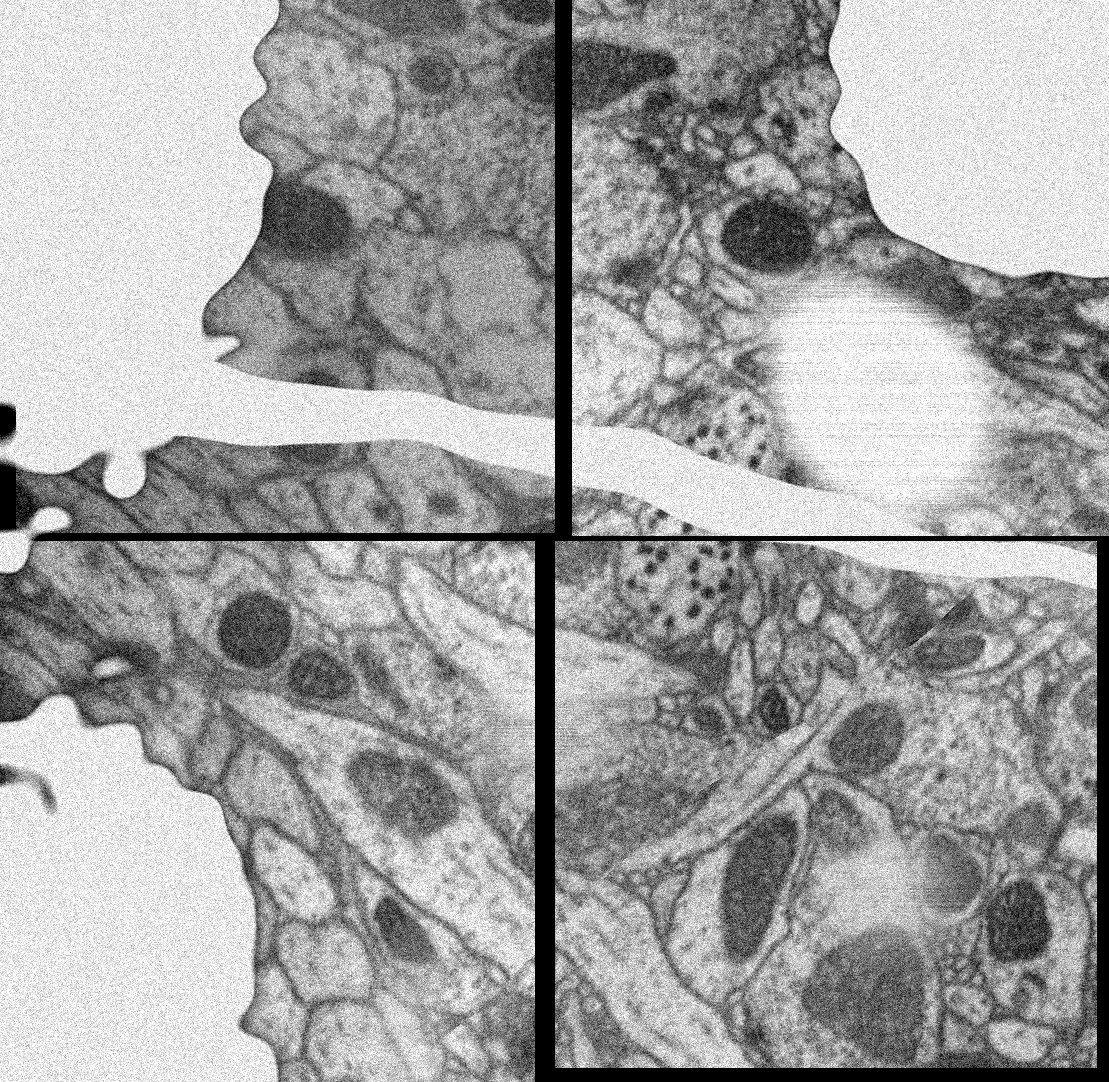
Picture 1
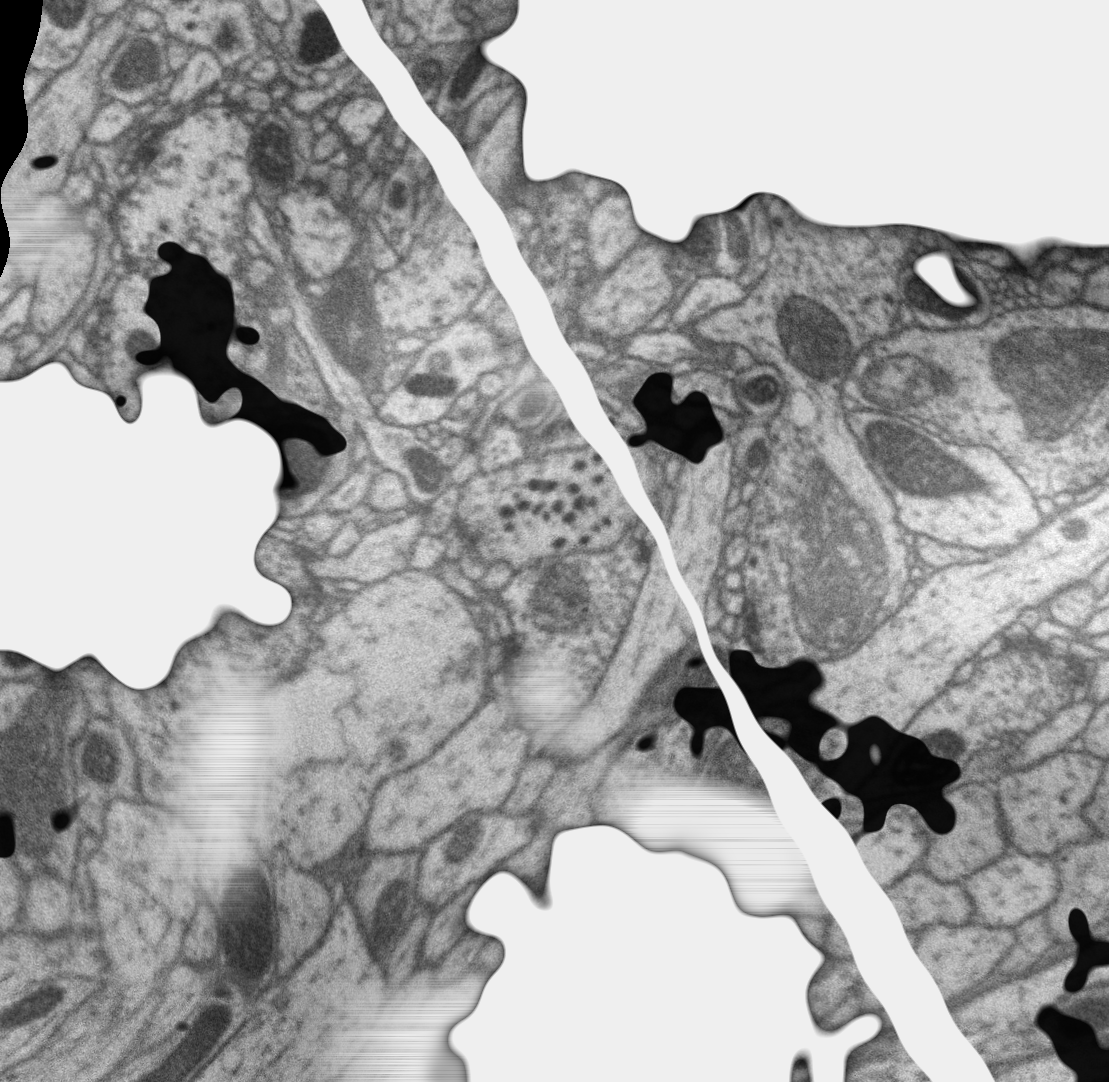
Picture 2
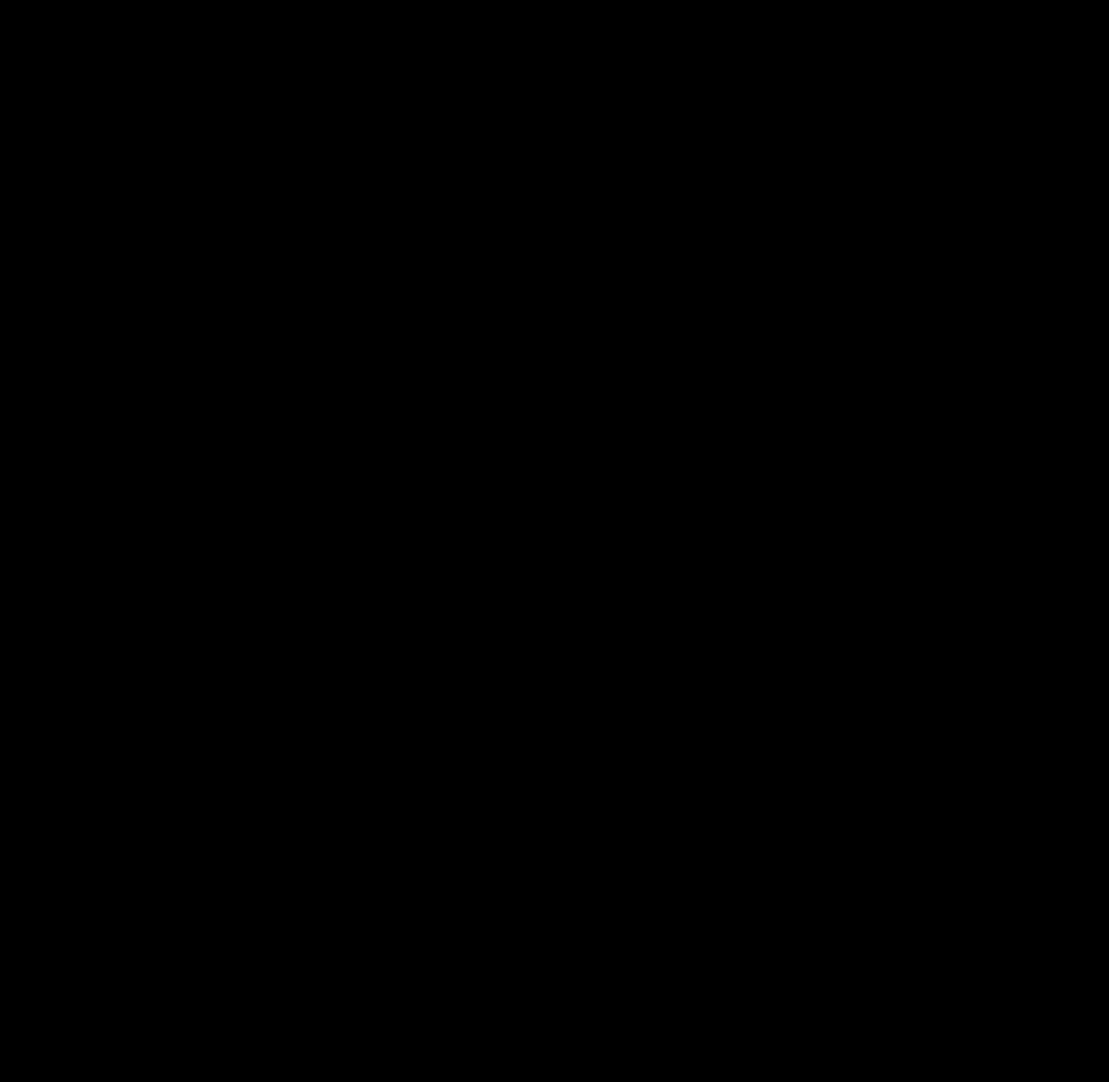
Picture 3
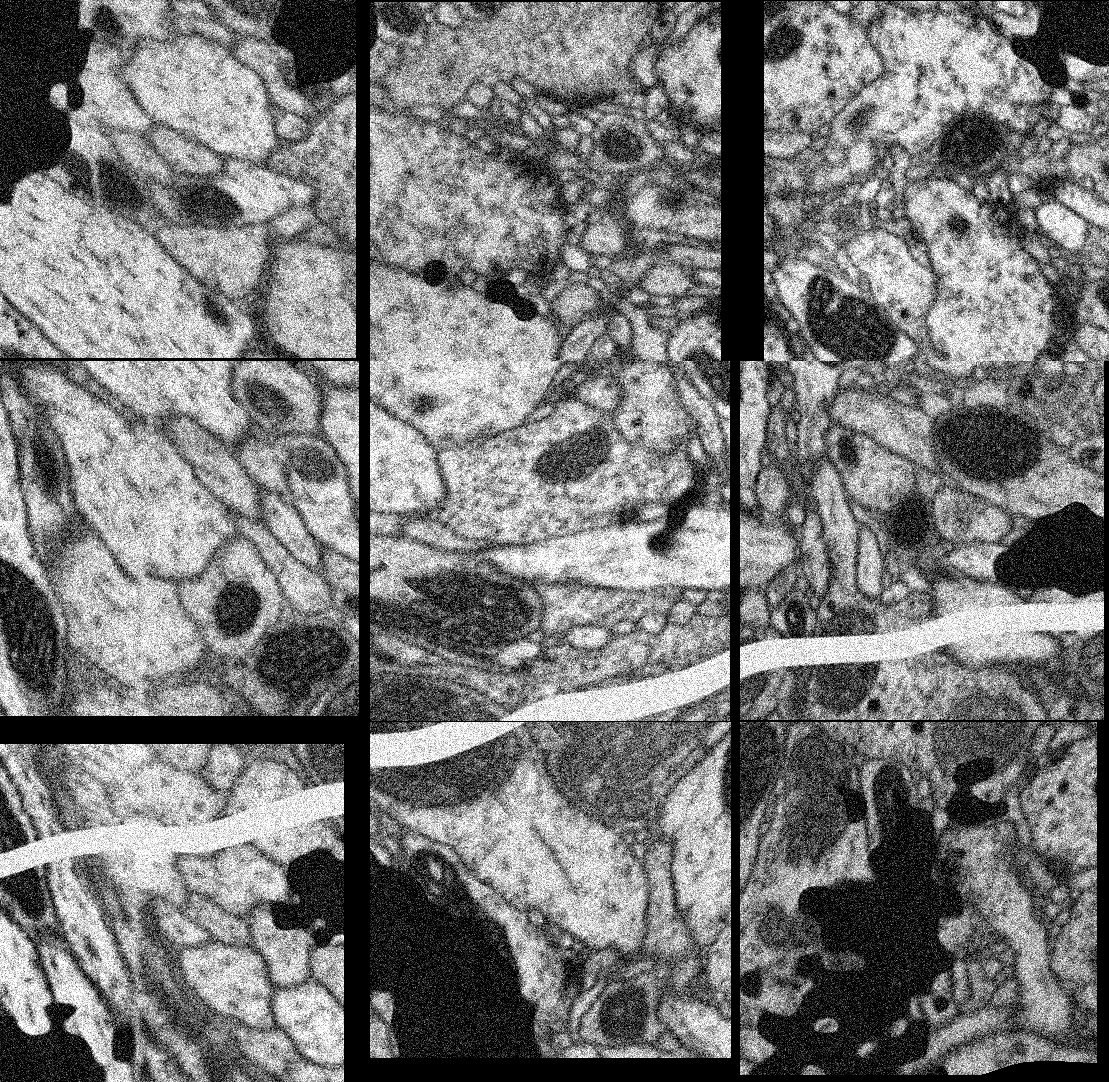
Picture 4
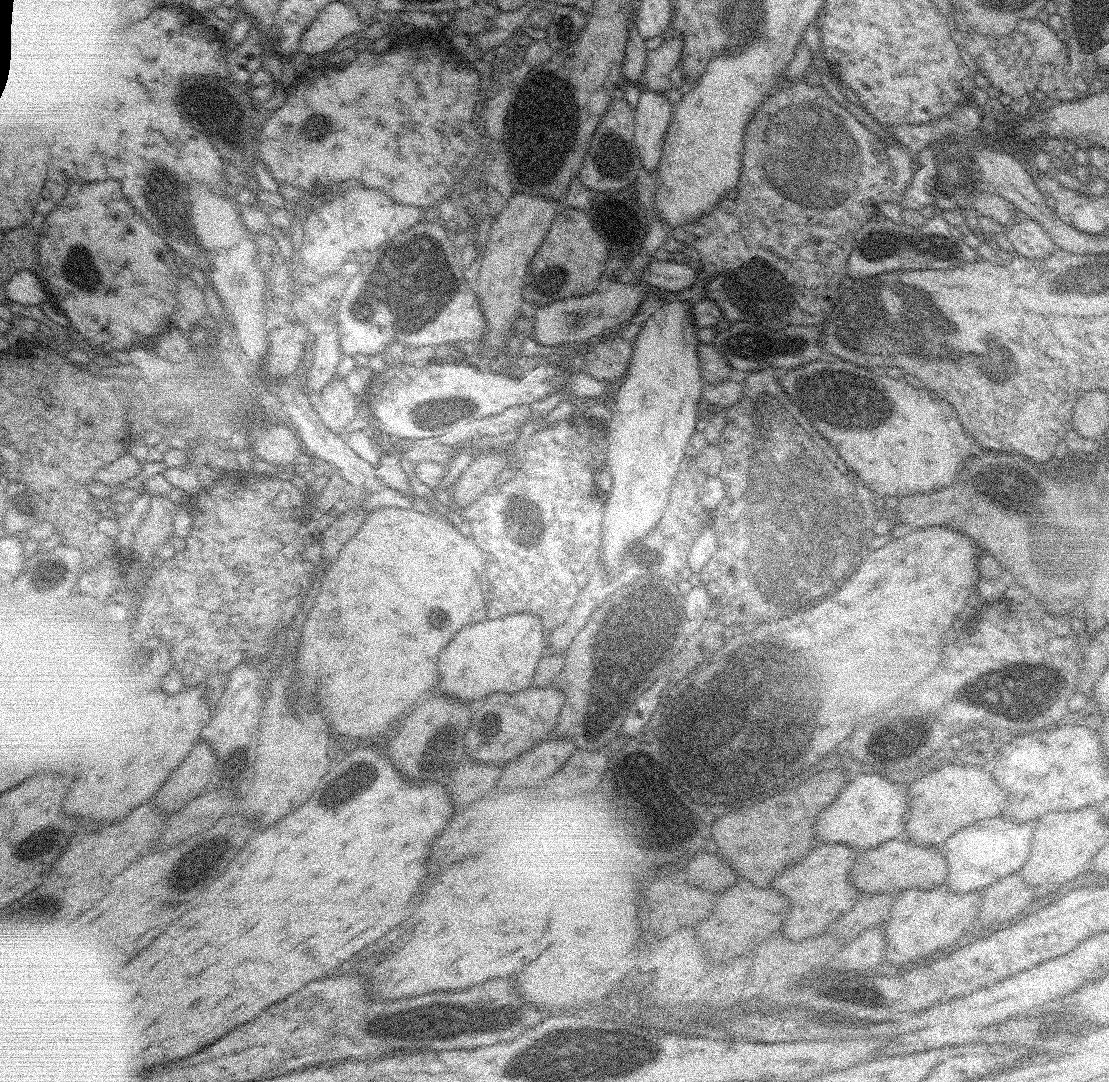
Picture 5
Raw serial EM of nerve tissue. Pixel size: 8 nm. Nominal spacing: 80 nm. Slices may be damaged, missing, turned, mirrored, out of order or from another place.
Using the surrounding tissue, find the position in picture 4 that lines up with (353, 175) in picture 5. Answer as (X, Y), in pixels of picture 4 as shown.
(934, 267)

